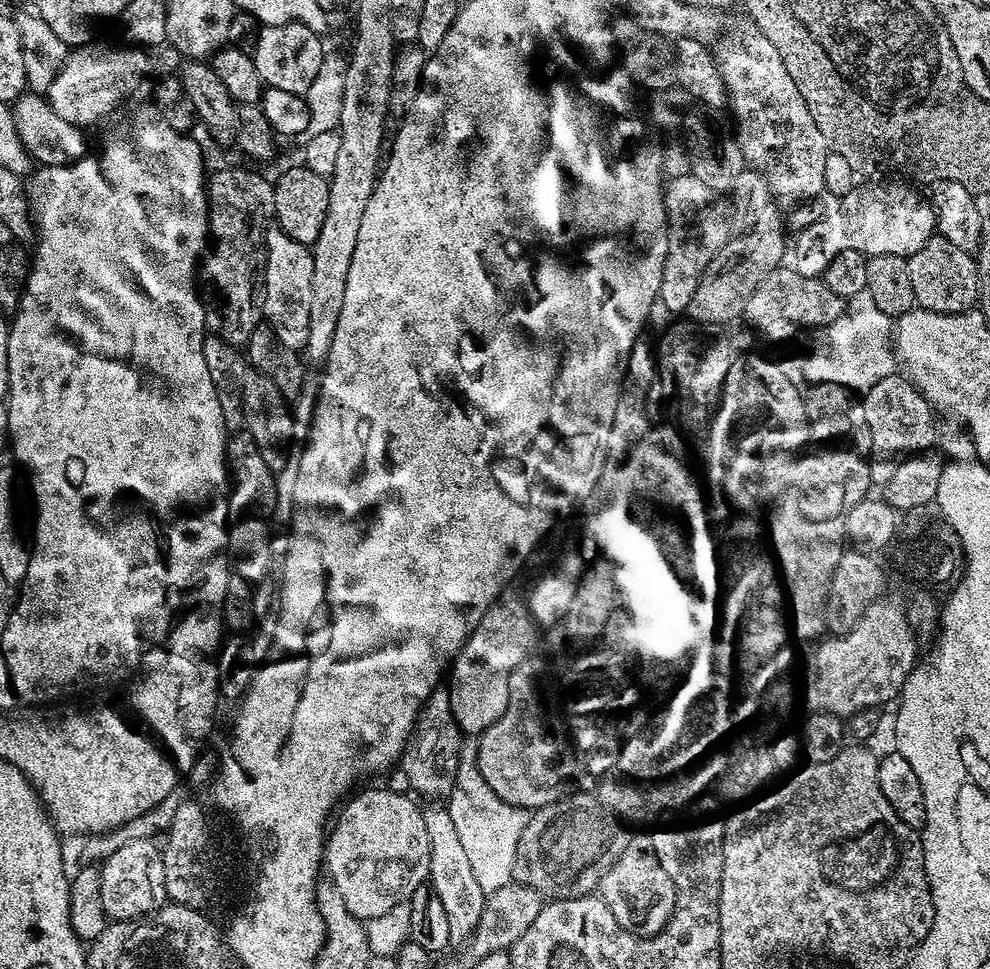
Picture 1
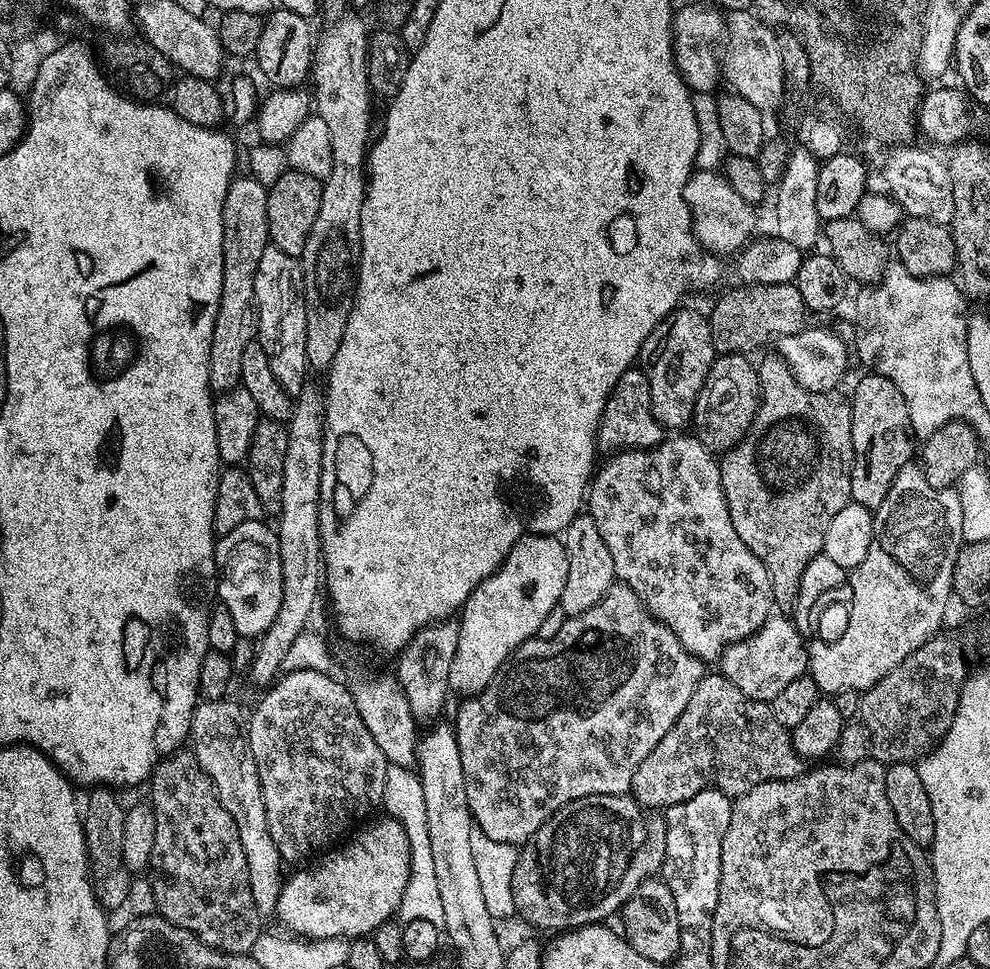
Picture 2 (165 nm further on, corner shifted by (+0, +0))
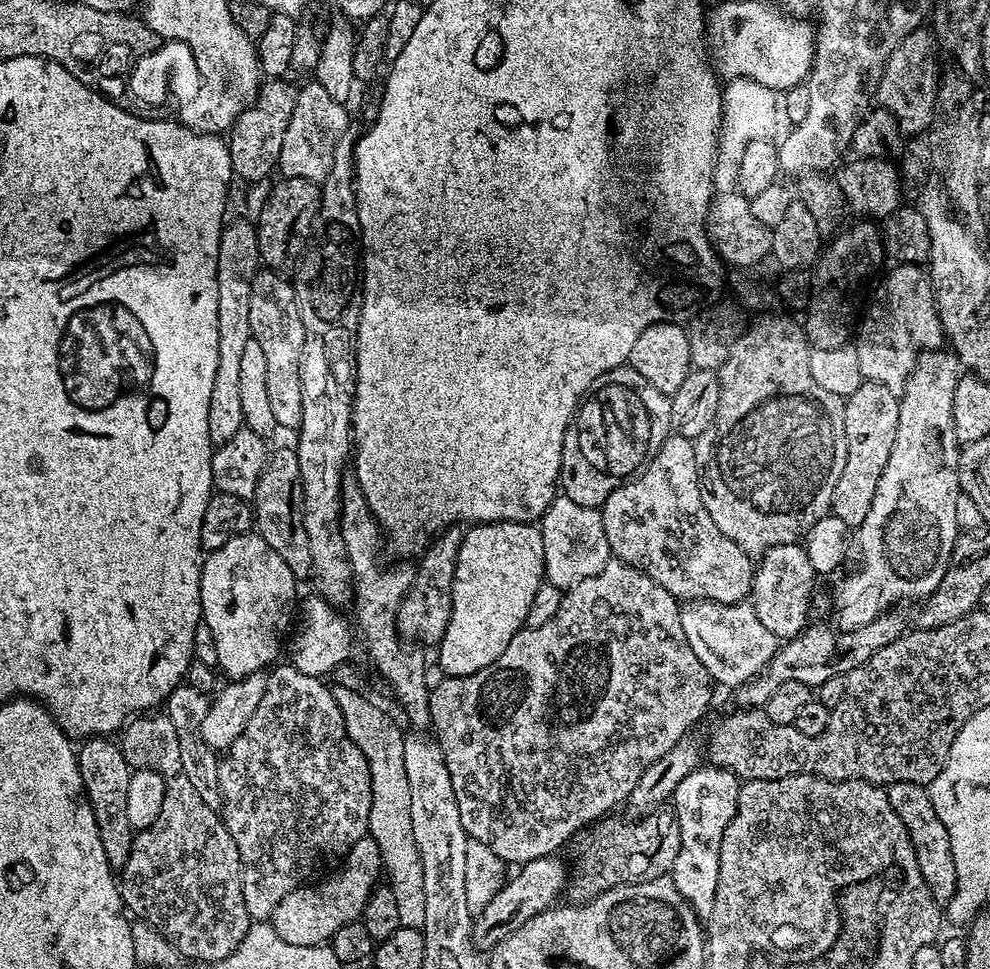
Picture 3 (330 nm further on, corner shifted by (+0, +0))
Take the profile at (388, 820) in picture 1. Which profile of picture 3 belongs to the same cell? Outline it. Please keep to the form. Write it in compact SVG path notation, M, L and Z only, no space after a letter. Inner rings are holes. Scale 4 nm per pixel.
M367 836L359 839L345 853L342 866L336 869L326 878L312 884L313 882L300 885L291 891L286 898L282 898L282 902L278 904L270 917L275 932L290 944L296 946L318 946L327 943L332 936L338 932L344 925L348 925L351 921L359 919L363 915L365 904L368 901L374 887L377 885L379 874L381 876L383 864L382 857L377 846L377 842L373 838Z

